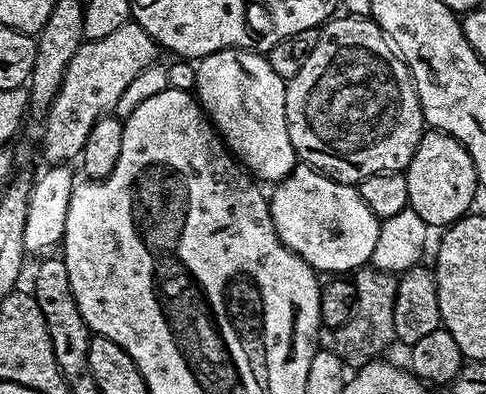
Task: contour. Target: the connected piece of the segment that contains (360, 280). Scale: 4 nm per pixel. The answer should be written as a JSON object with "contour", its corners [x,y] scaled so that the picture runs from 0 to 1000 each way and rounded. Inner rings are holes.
{"contour":[[[763,675],[735,680],[728,693],[733,764],[720,807],[689,835],[687,888],[718,937],[730,939],[780,906],[798,871],[815,863],[811,838],[811,756],[819,746],[819,708],[805,690],[788,690]]]}

